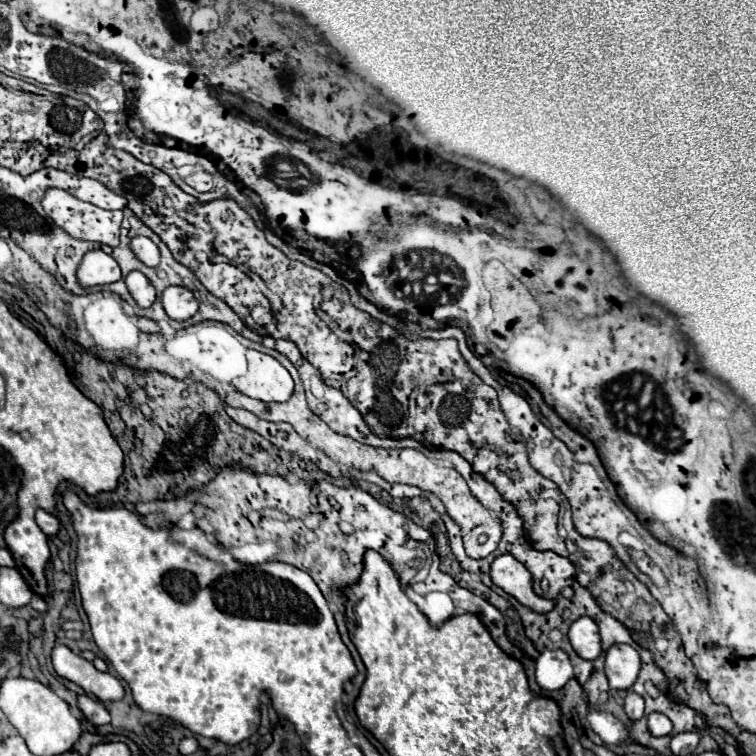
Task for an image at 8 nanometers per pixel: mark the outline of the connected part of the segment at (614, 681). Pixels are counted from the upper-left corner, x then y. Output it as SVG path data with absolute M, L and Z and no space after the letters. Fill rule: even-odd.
M614 644L606 652L604 672L606 672L610 688L628 690L640 672L640 656L636 648L628 644Z

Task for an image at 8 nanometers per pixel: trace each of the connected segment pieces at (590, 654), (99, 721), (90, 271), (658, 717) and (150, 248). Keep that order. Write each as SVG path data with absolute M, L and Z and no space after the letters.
M584 616L578 618L570 630L568 630L568 640L572 644L572 648L576 650L576 654L584 660L596 660L602 652L600 648L600 634L598 634L598 626L592 622L592 618Z
M82 694L82 696L78 696L78 708L84 712L86 720L90 720L94 726L110 724L110 714L108 714L108 710L104 708L104 704L100 700Z
M90 250L88 254L84 254L76 278L80 282L80 286L90 288L90 286L98 286L98 284L110 284L122 278L120 266L118 262L108 256L102 250Z
M654 712L654 714L648 716L648 732L652 736L656 736L656 738L658 736L666 736L666 734L672 732L672 722L664 714Z
M136 236L136 238L132 238L130 250L132 250L132 254L134 254L140 262L144 262L146 266L158 266L158 264L160 264L160 252L158 252L156 244L154 244L150 238L146 238L146 236Z

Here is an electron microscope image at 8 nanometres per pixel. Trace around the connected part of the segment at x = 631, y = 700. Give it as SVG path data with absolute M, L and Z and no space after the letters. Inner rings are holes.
M628 690L628 696L624 698L624 712L630 720L640 720L644 716L644 700L632 690Z

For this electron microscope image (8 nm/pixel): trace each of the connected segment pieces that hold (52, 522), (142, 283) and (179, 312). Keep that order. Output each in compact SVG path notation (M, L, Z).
M38 510L38 512L36 512L36 524L40 526L40 530L42 530L46 536L56 536L56 534L58 534L58 528L60 528L58 518L52 516L52 514L48 514L48 512L44 512L44 510Z
M130 272L126 278L124 278L132 298L136 300L136 304L140 308L148 308L152 306L152 302L156 300L156 290L152 288L152 284L148 282L148 278L142 274L142 272Z
M168 286L162 292L160 300L162 300L166 314L174 320L188 320L198 310L198 302L196 302L194 294L184 286Z

